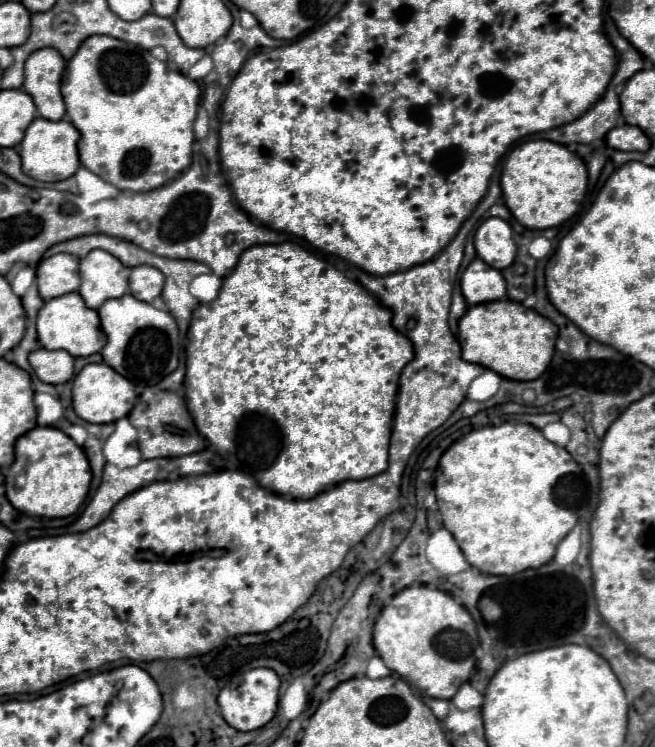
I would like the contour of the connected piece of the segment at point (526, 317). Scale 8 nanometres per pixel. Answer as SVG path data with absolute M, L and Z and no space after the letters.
M501 299L485 305L473 305L459 321L459 345L463 359L483 365L505 379L531 381L537 379L551 363L557 339L557 325L523 303Z

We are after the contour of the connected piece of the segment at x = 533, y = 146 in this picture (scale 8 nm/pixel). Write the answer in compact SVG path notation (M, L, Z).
M535 139L517 145L505 159L501 173L501 191L513 217L527 229L557 227L573 217L585 197L587 167L583 159L565 145Z

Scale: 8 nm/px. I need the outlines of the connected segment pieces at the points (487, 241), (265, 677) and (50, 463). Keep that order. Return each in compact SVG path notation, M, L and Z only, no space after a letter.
M499 217L485 219L475 233L475 249L477 255L495 269L505 269L515 261L515 241L513 229Z
M253 669L229 679L229 683L219 693L219 711L223 719L237 731L257 731L265 727L275 711L279 701L279 677L273 669Z
M33 427L17 439L15 463L5 475L5 495L25 515L69 517L85 501L89 483L91 469L83 449L55 427Z

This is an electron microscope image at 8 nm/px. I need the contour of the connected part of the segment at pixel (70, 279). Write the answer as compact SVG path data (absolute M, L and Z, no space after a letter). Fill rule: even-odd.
M57 253L37 265L39 295L49 301L79 289L79 259L69 253Z

